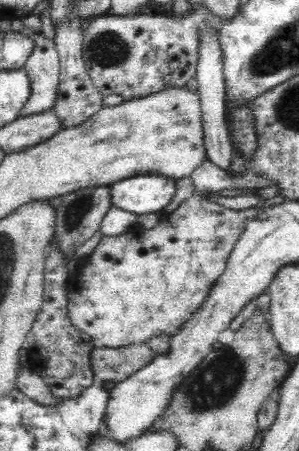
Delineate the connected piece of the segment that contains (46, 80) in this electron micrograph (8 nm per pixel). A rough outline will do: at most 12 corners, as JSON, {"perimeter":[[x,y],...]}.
{"perimeter":[[33,35],[24,69],[31,96],[19,117],[54,108],[60,82],[55,43]]}

